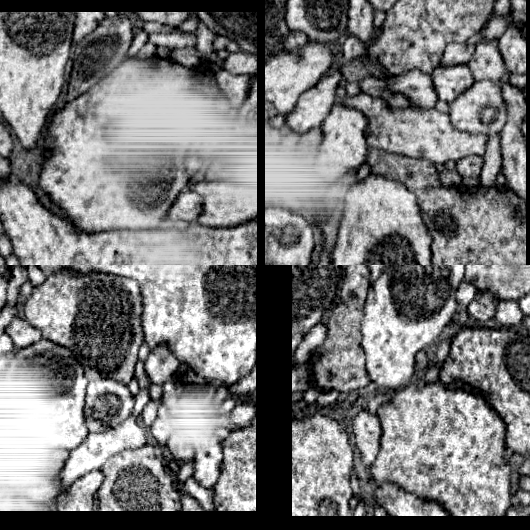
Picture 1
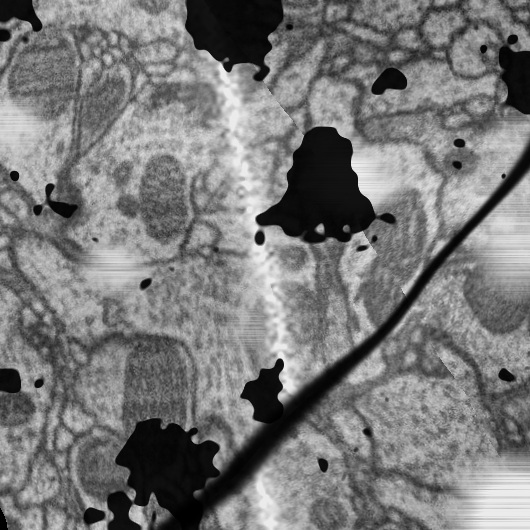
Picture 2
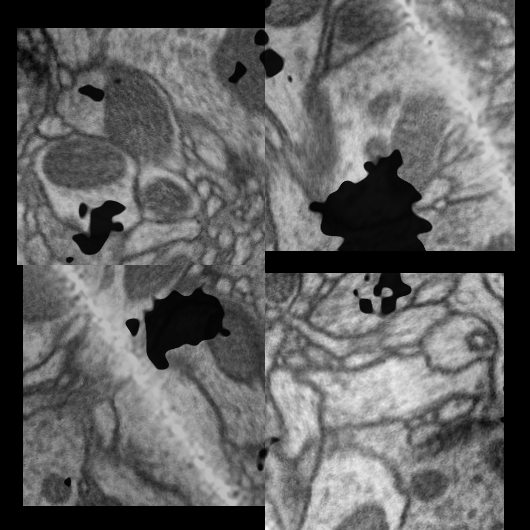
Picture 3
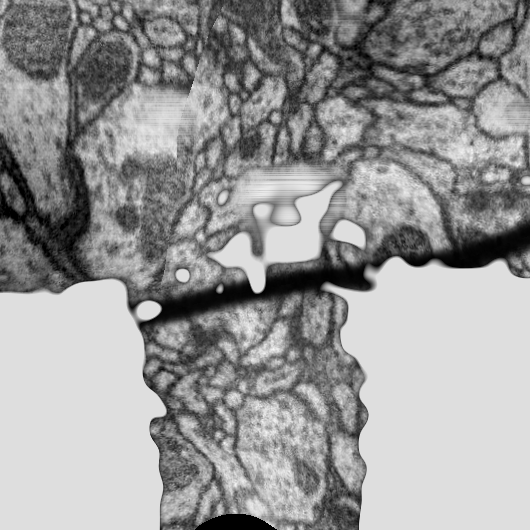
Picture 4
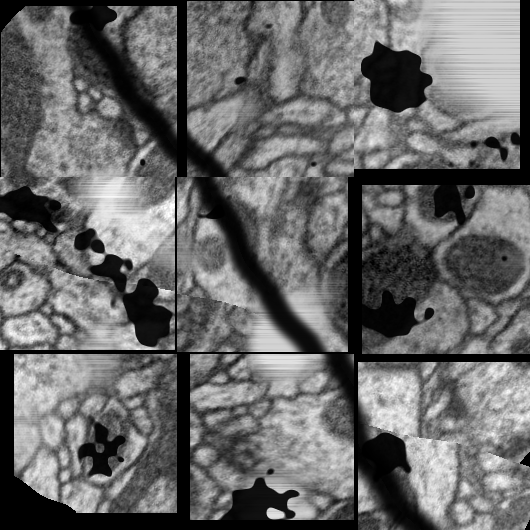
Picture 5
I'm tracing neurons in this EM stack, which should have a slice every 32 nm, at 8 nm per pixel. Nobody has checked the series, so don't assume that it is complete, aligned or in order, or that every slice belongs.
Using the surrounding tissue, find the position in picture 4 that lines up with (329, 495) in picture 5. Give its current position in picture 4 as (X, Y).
(145, 81)

